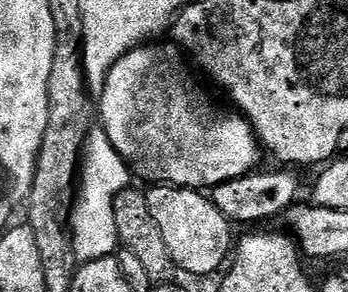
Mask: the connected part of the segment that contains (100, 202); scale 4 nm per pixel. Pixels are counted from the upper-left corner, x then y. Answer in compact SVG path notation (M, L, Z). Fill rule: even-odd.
M102 128L93 129L84 143L82 169L78 174L78 189L75 191L76 203L72 206L72 215L66 218L72 236L72 247L81 263L111 258L117 253L114 200L118 192L129 189L128 174L130 175L130 167L114 148L114 144L110 144L108 133Z

